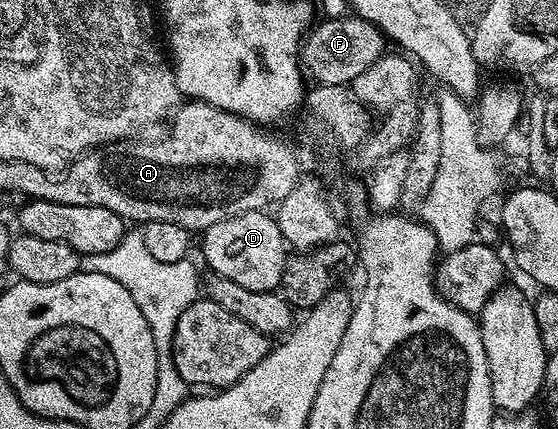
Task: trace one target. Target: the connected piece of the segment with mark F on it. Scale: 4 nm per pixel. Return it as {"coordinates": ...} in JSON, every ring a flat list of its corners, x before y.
{"coordinates":[[327,16,323,23,312,25,308,29,300,47,299,61,304,75,312,83,321,86,345,86,350,87,351,81,369,64,373,64,385,52,385,35,378,26,372,22,366,22,358,16]]}

